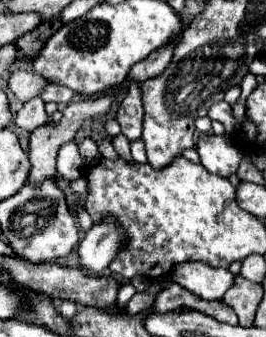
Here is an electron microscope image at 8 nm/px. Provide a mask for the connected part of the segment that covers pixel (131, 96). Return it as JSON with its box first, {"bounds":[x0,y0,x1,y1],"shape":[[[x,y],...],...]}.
{"bounds":[115,81,143,141],"shape":[[[135,81],[129,83],[115,119],[121,125],[121,133],[129,141],[135,141],[135,139],[141,137],[143,107],[141,107],[141,87],[139,87],[139,83],[135,83]]]}

